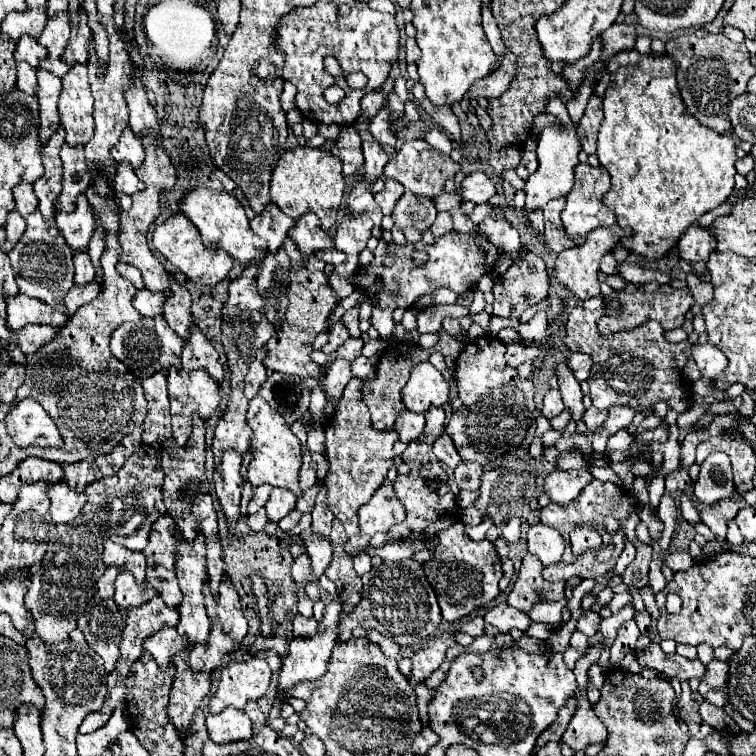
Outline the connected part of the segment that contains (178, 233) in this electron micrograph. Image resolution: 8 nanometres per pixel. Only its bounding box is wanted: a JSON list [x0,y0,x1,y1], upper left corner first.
[153,213,233,285]

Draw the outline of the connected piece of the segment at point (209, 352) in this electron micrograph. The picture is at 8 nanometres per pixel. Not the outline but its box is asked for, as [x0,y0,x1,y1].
[183,327,223,381]

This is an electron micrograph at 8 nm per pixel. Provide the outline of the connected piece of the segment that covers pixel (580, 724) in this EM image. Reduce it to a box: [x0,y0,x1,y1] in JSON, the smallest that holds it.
[563,691,607,751]

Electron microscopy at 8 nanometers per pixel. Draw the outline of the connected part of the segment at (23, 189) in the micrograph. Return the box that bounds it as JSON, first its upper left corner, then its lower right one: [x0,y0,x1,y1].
[13,183,37,217]

